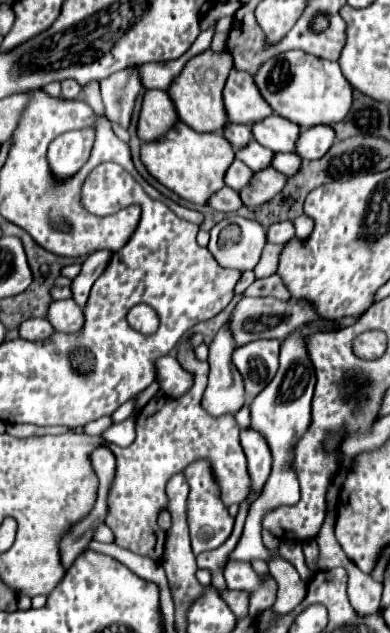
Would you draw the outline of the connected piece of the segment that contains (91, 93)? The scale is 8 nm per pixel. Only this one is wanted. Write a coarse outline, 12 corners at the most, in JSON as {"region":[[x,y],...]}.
{"region":[[96,81],[82,87],[84,99],[98,115],[104,115]]}

